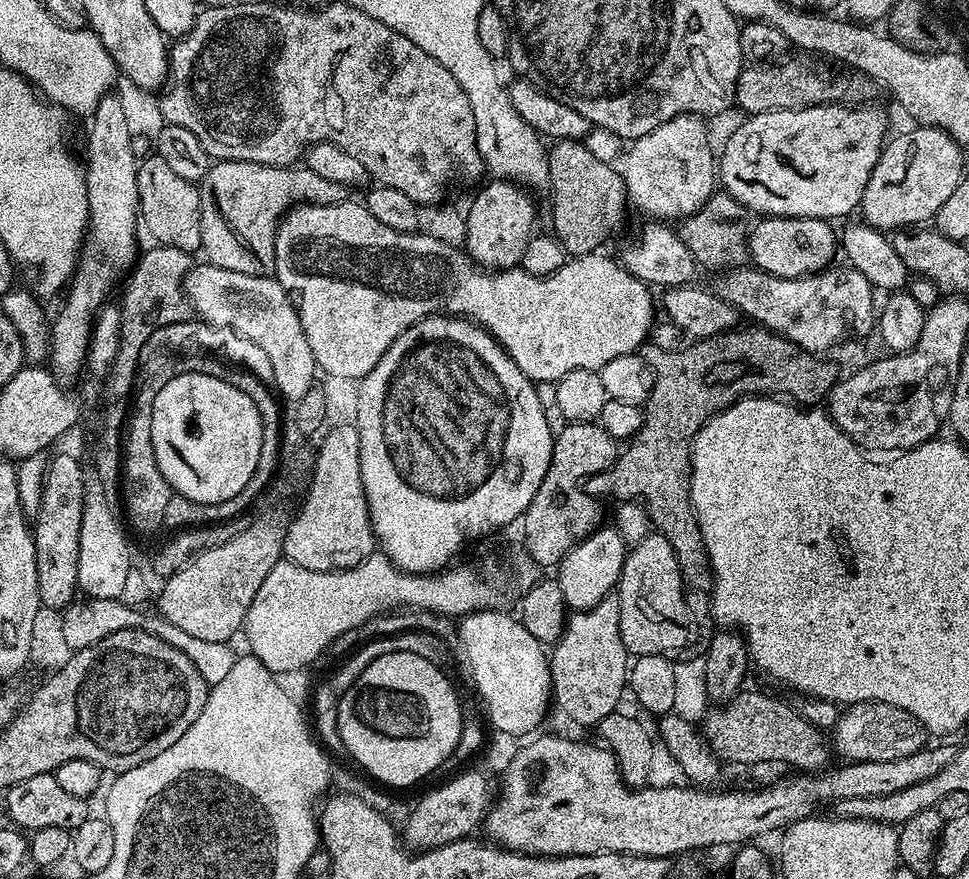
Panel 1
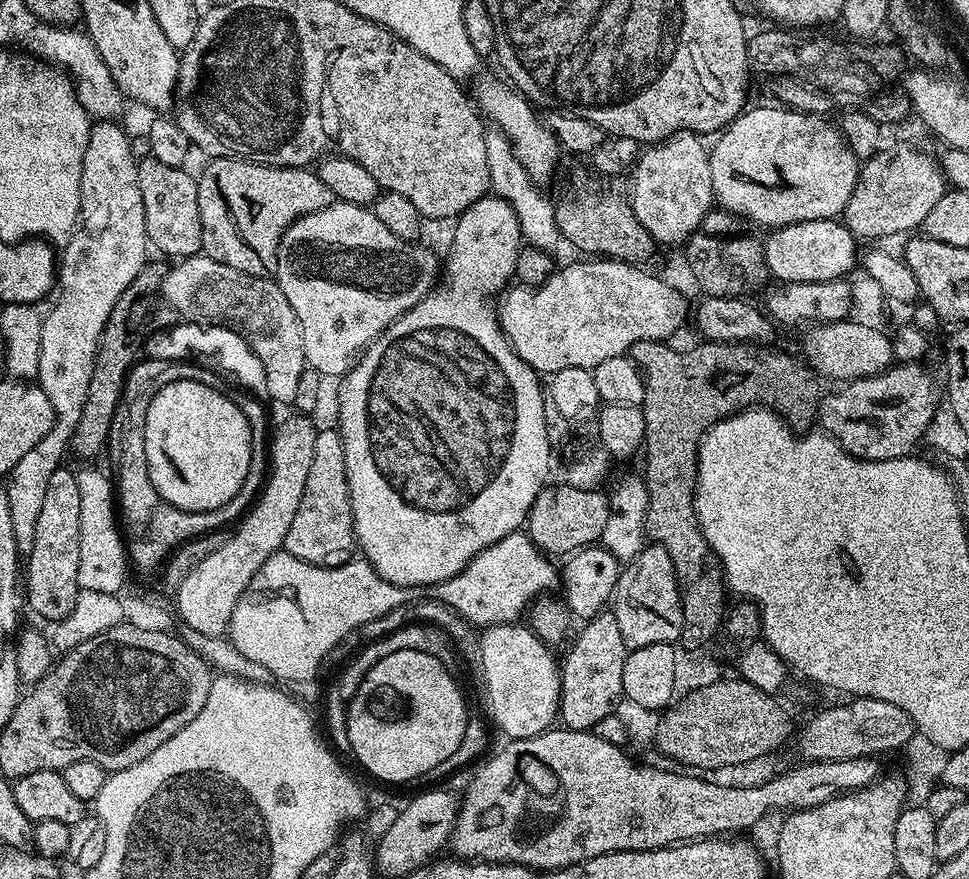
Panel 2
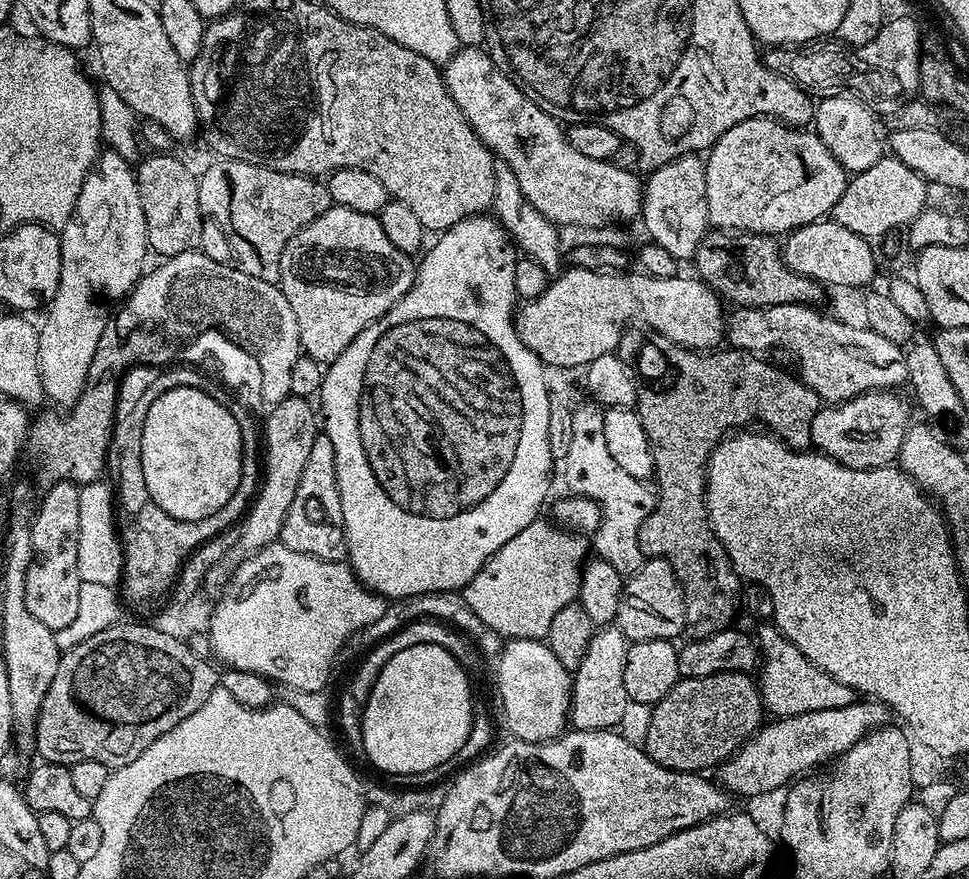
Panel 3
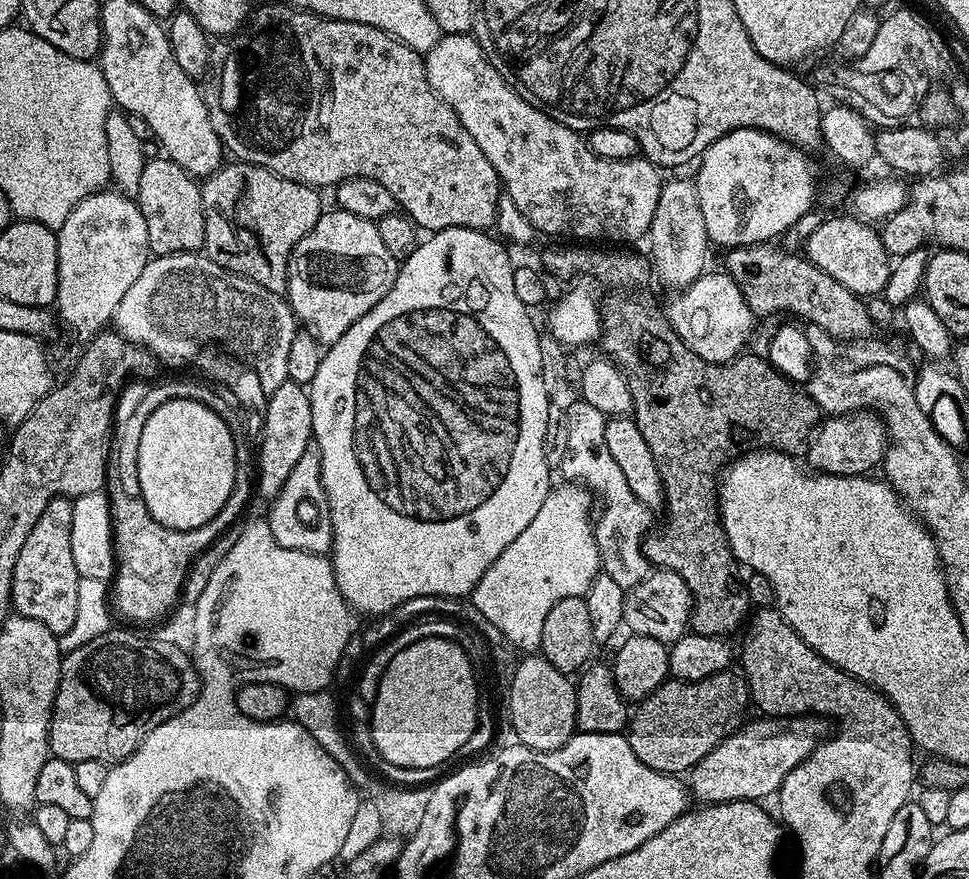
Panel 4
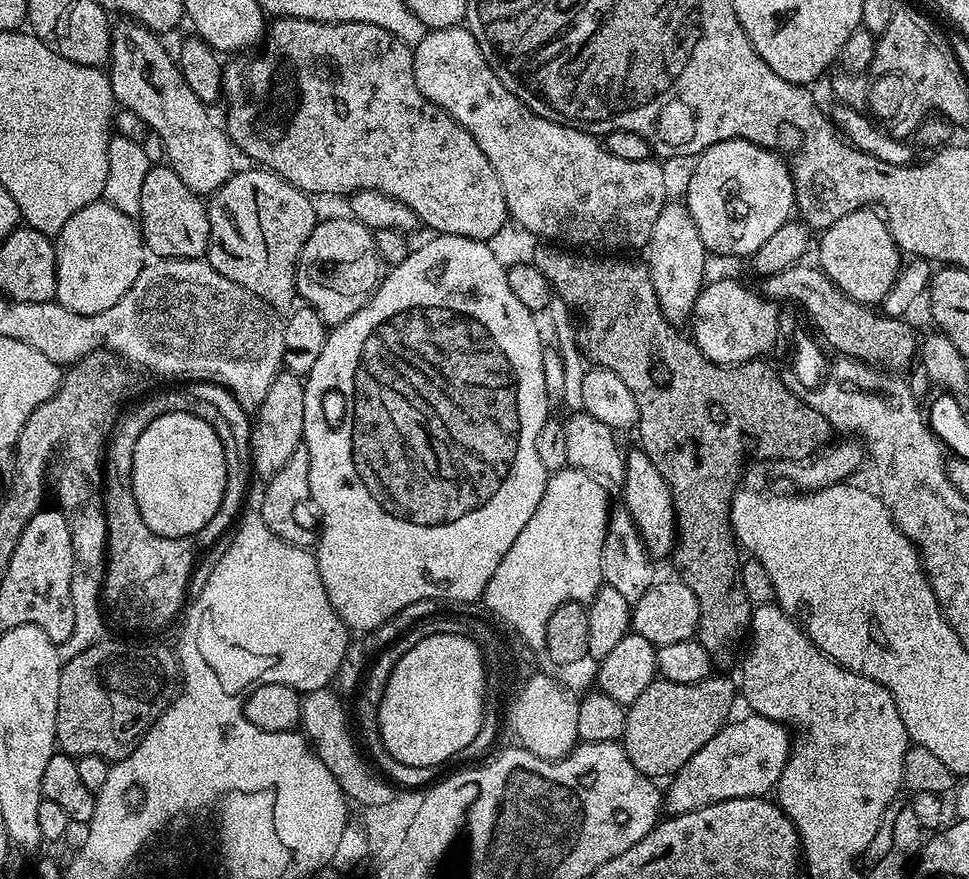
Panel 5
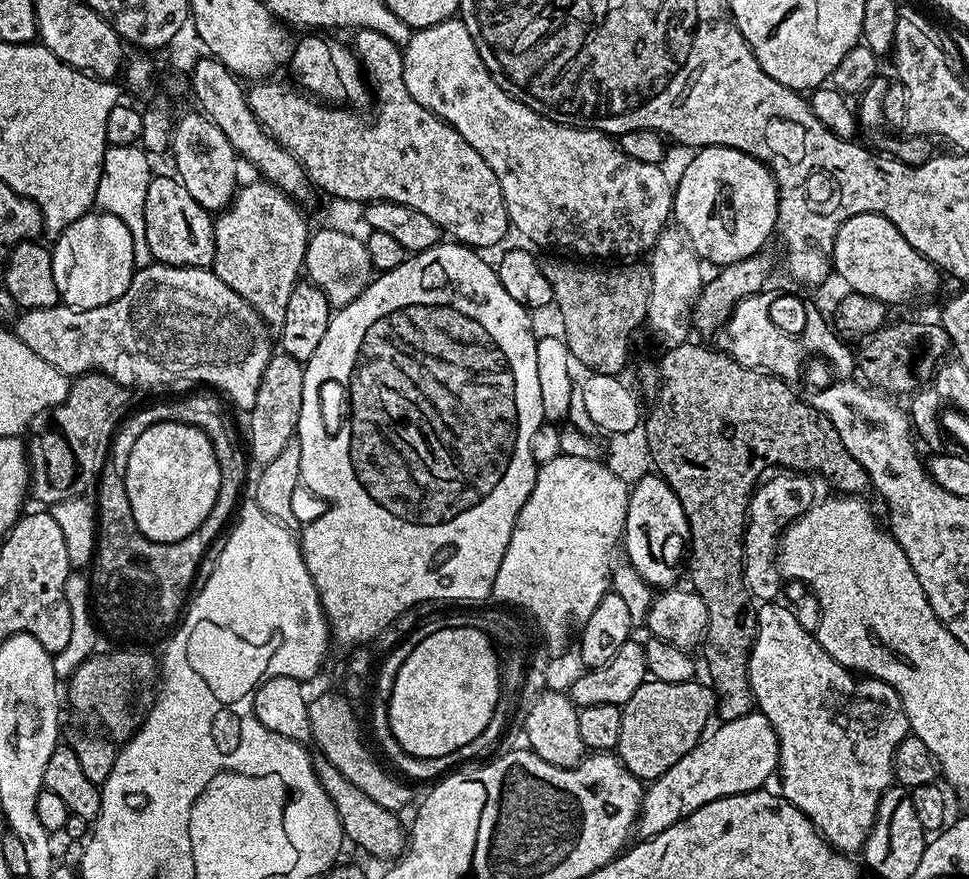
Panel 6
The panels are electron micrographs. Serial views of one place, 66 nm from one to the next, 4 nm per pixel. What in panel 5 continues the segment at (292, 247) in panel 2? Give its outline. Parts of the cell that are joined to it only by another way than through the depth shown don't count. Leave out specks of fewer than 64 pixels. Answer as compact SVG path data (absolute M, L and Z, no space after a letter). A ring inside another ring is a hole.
M345 218L345 220L321 219L319 223L317 223L316 228L310 234L310 238L306 238L306 242L302 246L300 257L296 263L296 295L305 305L307 305L307 307L313 308L324 320L325 324L335 326L349 320L353 314L356 313L357 310L359 310L361 306L376 292L376 288L379 286L382 279L382 271L380 272L380 268L382 269L382 261L378 254L378 250L376 249L376 238L371 228L362 226L356 220L351 218Z

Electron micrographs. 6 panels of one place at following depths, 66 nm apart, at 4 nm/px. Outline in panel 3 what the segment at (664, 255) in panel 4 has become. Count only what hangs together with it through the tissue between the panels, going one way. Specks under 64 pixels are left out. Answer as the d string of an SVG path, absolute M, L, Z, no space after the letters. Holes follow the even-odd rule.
M699 155L680 156L669 164L661 164L644 184L642 221L651 243L665 247L679 262L691 261L696 248L710 231L706 206L706 174Z

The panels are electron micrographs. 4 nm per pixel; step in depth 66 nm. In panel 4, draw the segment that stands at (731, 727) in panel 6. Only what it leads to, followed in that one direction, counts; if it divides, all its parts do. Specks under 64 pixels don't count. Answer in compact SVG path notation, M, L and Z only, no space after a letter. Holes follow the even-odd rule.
M813 715L759 719L749 724L747 721L731 732L710 754L706 754L706 758L702 758L702 762L690 769L686 783L695 799L697 796L700 802L710 805L731 800L760 802L763 796L775 797L786 774L801 764L830 732L829 721Z

